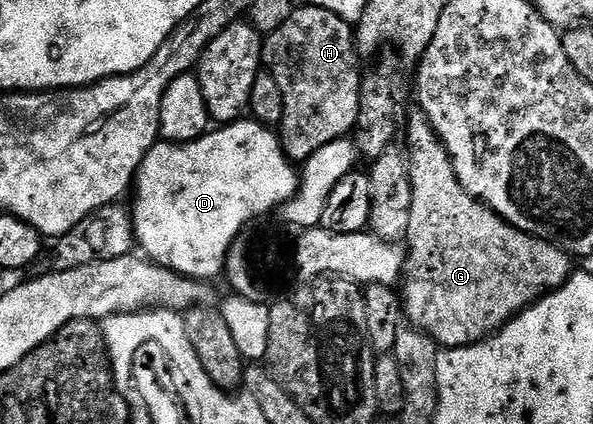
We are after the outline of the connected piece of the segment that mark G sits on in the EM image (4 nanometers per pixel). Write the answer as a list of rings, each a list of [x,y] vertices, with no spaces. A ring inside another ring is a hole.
[[[411,114],[404,127],[405,135],[412,181],[412,217],[404,240],[404,282],[400,287],[404,315],[419,331],[432,336],[439,348],[471,347],[502,330],[525,307],[564,286],[572,274],[572,259],[559,247],[505,223],[490,207],[470,196],[460,185],[450,154],[438,142],[425,115]]]

